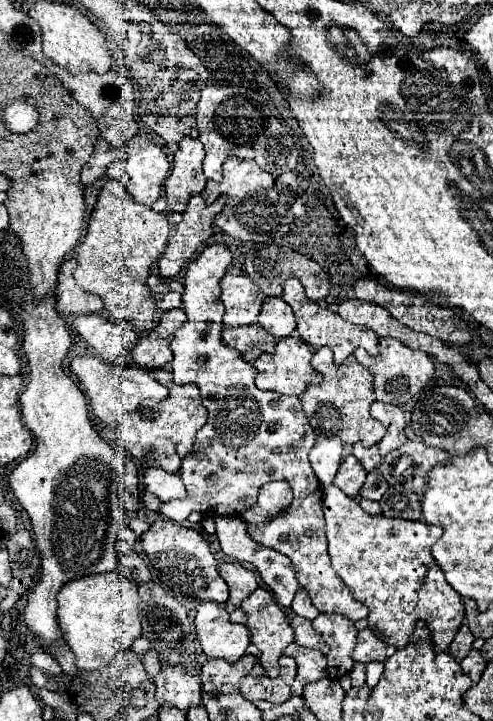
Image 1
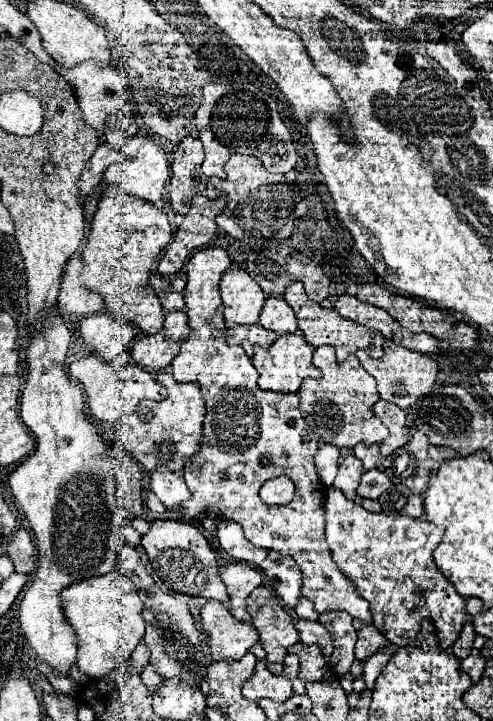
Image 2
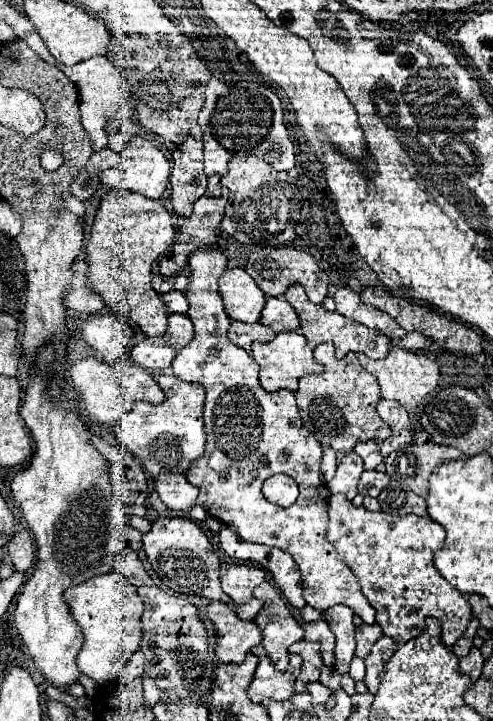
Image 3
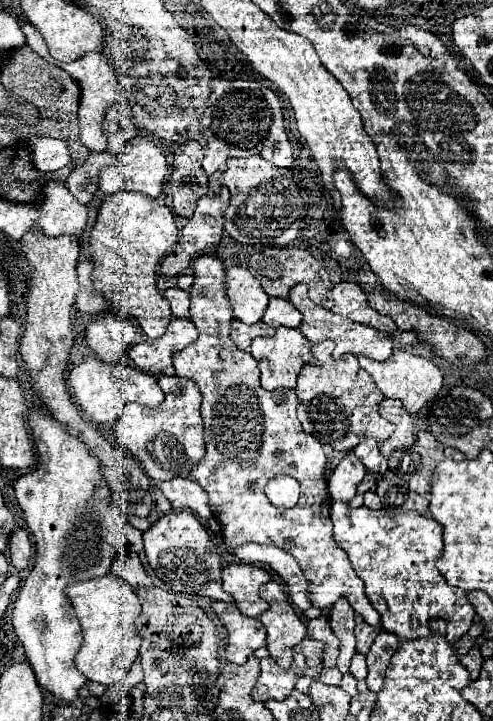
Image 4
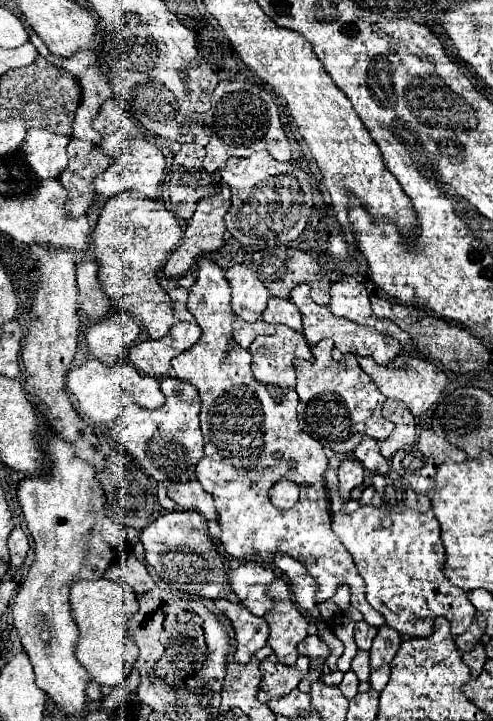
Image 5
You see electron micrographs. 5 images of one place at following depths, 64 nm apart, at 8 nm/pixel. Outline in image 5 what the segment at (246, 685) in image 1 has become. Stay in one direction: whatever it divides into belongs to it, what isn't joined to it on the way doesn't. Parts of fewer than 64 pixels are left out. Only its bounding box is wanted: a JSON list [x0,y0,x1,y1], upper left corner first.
[258,654,302,704]

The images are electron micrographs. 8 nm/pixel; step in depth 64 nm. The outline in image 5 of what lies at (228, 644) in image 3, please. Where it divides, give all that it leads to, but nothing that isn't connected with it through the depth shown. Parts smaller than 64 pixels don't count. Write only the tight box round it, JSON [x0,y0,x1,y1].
[214,600,268,664]

